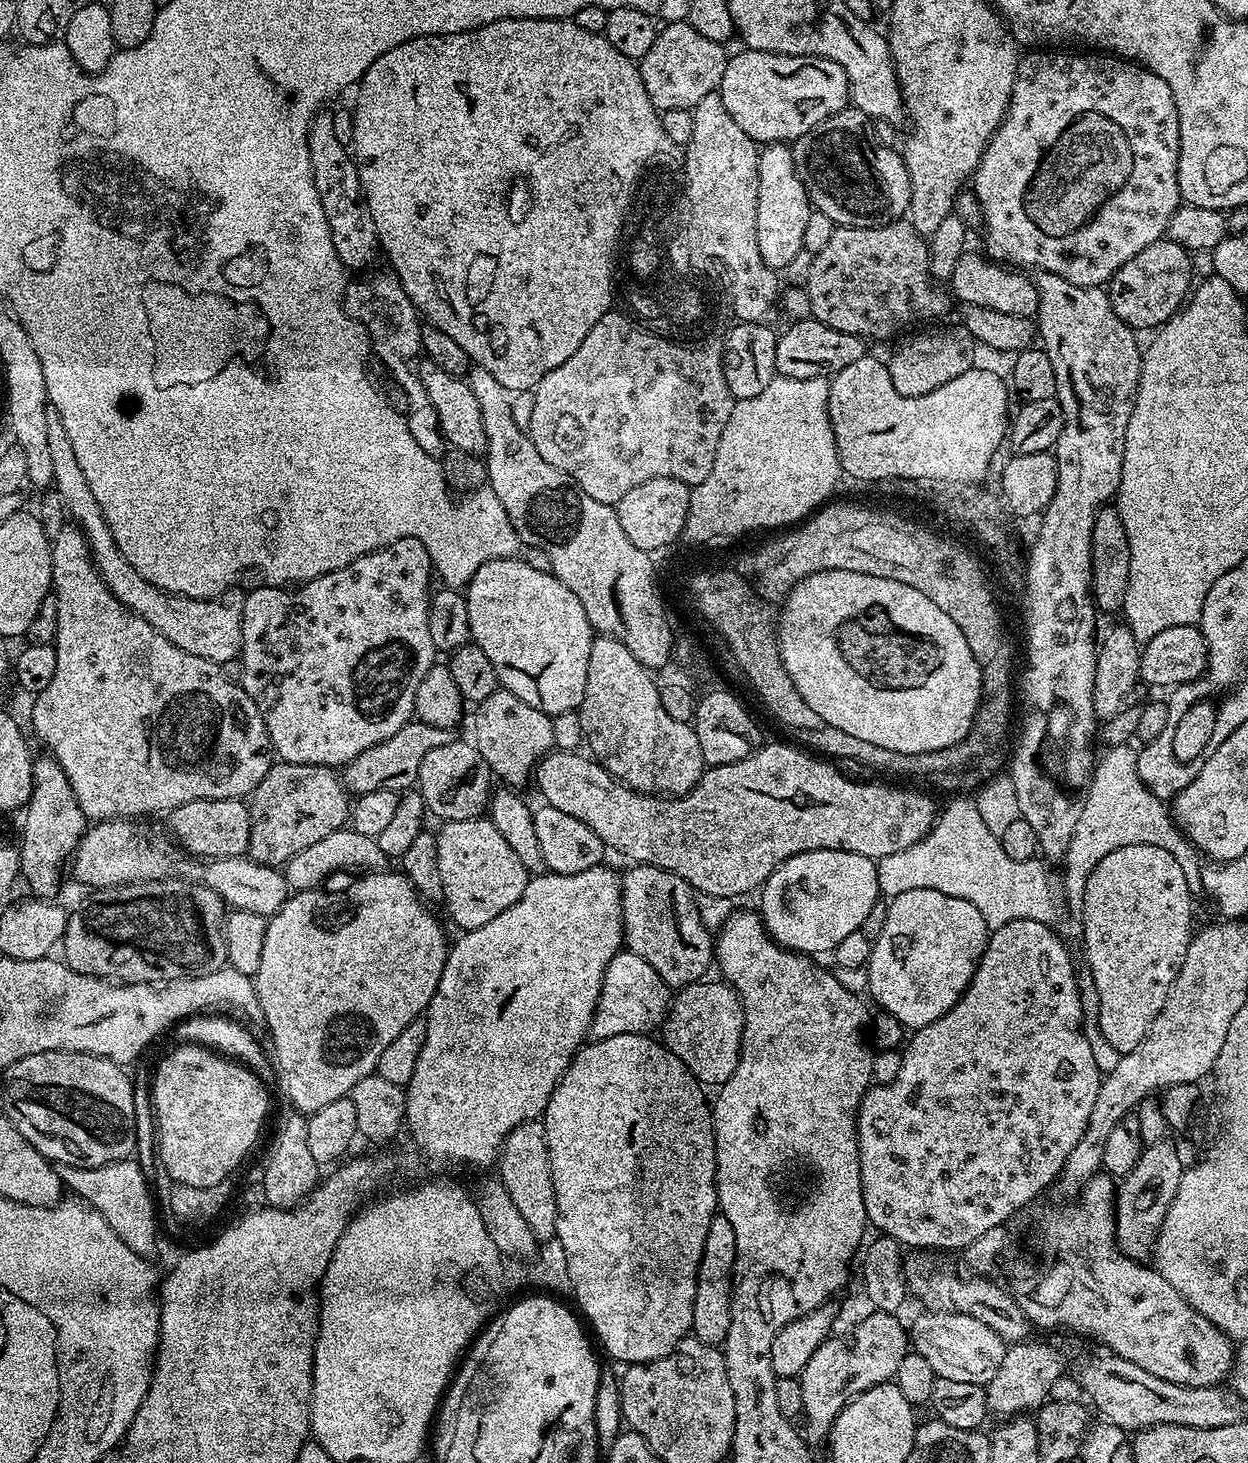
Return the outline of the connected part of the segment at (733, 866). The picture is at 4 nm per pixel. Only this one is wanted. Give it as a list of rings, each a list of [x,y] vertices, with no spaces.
[[[768,744],[756,749],[751,756],[745,760],[739,760],[733,764],[713,764],[705,767],[704,773],[700,775],[700,781],[682,796],[665,796],[663,794],[649,794],[646,792],[635,792],[627,784],[617,780],[605,770],[603,764],[599,764],[591,755],[583,754],[579,751],[561,752],[553,750],[547,756],[540,759],[536,765],[534,773],[534,785],[538,791],[544,795],[543,803],[554,810],[562,810],[562,814],[570,814],[570,818],[578,818],[578,822],[583,822],[585,826],[590,826],[598,838],[602,838],[605,849],[621,852],[624,856],[629,856],[629,861],[638,864],[649,864],[655,868],[666,870],[670,874],[678,874],[678,878],[685,880],[696,892],[706,894],[718,894],[719,896],[731,896],[739,898],[747,892],[755,893],[774,874],[774,870],[779,864],[785,864],[790,858],[798,854],[807,852],[817,852],[818,850],[838,850],[839,852],[853,852],[870,856],[873,860],[881,860],[886,854],[898,854],[898,850],[906,850],[906,846],[914,846],[924,835],[931,830],[938,817],[938,804],[928,796],[923,796],[920,792],[911,792],[908,788],[891,788],[888,784],[855,784],[852,780],[847,780],[836,768],[831,768],[829,761],[824,758],[817,758],[809,754],[803,747],[791,748],[788,744]]]

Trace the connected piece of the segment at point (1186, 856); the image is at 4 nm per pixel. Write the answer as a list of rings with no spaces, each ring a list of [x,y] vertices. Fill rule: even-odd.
[[[1123,744],[1122,746],[1114,746],[1113,748],[1108,748],[1105,751],[1105,756],[1095,761],[1094,767],[1092,769],[1092,781],[1088,787],[1088,793],[1086,794],[1086,802],[1082,806],[1082,818],[1078,818],[1078,827],[1074,830],[1074,838],[1070,838],[1070,846],[1068,847],[1068,853],[1064,855],[1062,861],[1062,867],[1064,867],[1064,892],[1068,895],[1068,904],[1076,910],[1083,909],[1084,906],[1084,891],[1086,890],[1086,882],[1090,878],[1090,874],[1094,870],[1094,866],[1098,866],[1098,862],[1102,862],[1102,858],[1106,858],[1106,854],[1110,854],[1113,850],[1122,850],[1122,846],[1162,846],[1162,850],[1167,850],[1169,854],[1174,854],[1174,859],[1178,861],[1178,866],[1182,866],[1182,874],[1186,874],[1186,886],[1190,886],[1193,897],[1200,898],[1203,892],[1206,892],[1206,886],[1202,882],[1202,856],[1198,851],[1195,844],[1180,831],[1173,813],[1170,811],[1169,805],[1156,797],[1155,794],[1149,788],[1145,786],[1142,782],[1142,778],[1138,774],[1138,766],[1136,765],[1136,753],[1137,749],[1135,747],[1129,746],[1128,744]]]

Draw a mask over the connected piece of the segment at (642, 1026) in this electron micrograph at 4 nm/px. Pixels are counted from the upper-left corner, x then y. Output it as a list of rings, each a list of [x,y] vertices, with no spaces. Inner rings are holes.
[[[627,950],[617,952],[606,966],[602,978],[602,990],[598,994],[596,1013],[592,1019],[590,1036],[592,1040],[614,1038],[618,1034],[652,1034],[663,1025],[670,1007],[668,983],[638,954]]]

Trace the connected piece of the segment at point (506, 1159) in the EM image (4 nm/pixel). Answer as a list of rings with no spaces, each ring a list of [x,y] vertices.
[[[543,1119],[528,1120],[510,1130],[500,1148],[499,1168],[498,1179],[506,1186],[506,1194],[510,1194],[510,1199],[522,1214],[522,1218],[526,1218],[526,1226],[530,1226],[537,1241],[551,1241],[556,1235],[556,1203]]]

